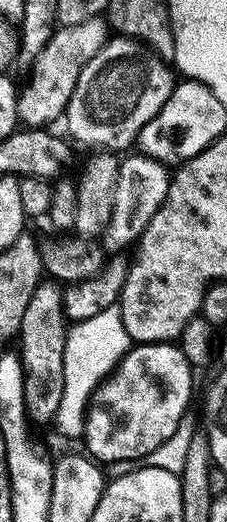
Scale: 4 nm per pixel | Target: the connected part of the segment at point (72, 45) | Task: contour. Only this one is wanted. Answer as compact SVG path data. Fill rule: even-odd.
M104 16L92 17L84 23L63 25L54 28L53 36L34 59L28 70L29 82L20 86L17 94L17 119L25 127L49 127L52 121L64 114L67 103L71 99L71 91L75 91L75 83L79 83L79 75L97 52L109 40L111 30Z

